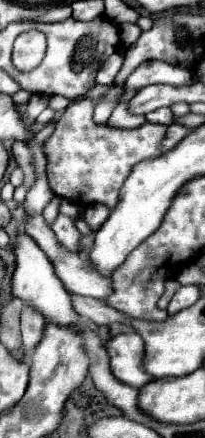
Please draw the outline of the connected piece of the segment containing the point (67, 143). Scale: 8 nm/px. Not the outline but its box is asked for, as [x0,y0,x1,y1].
[45,99,167,209]

